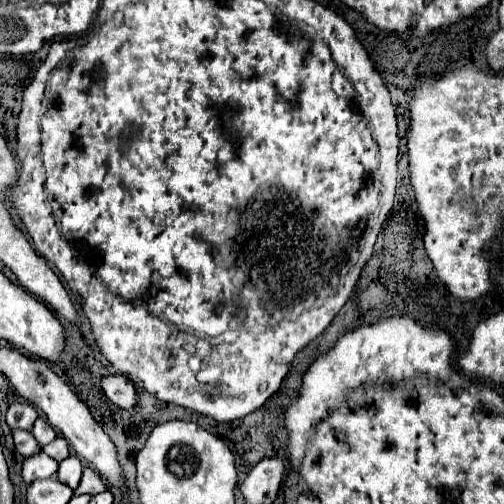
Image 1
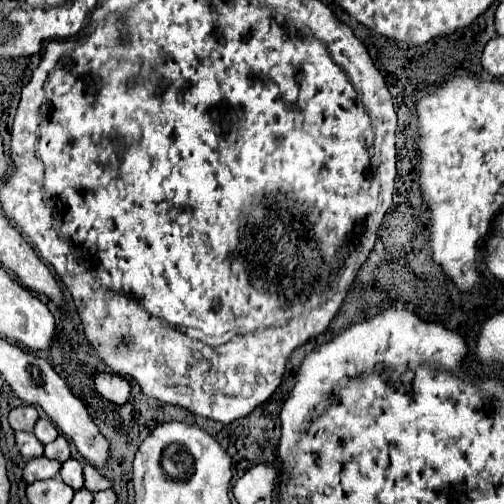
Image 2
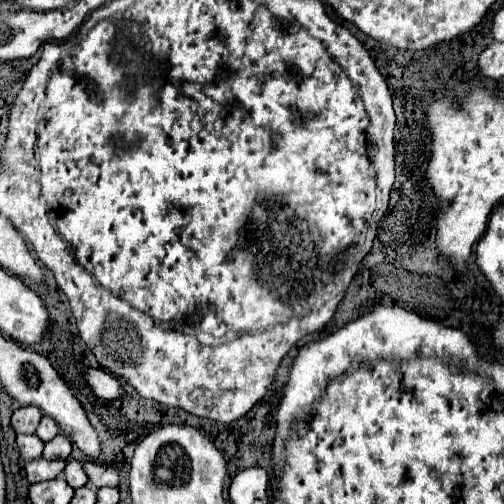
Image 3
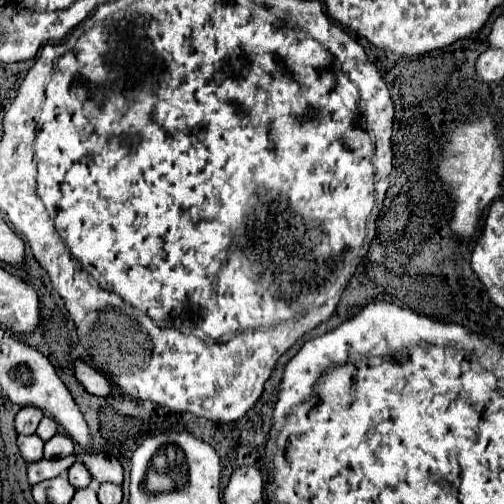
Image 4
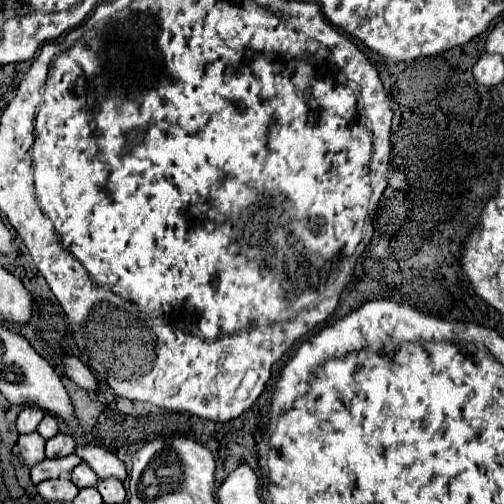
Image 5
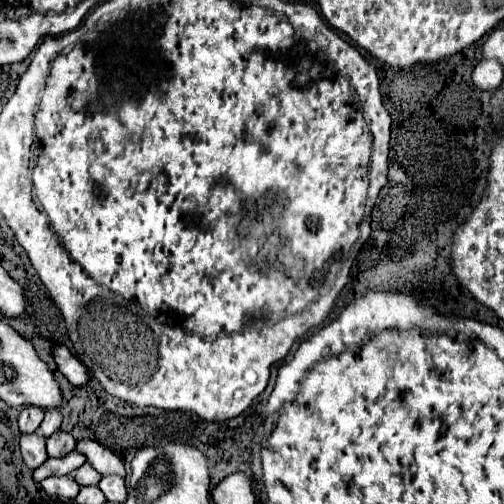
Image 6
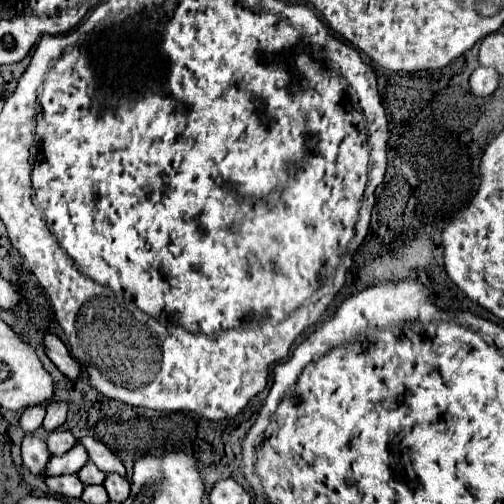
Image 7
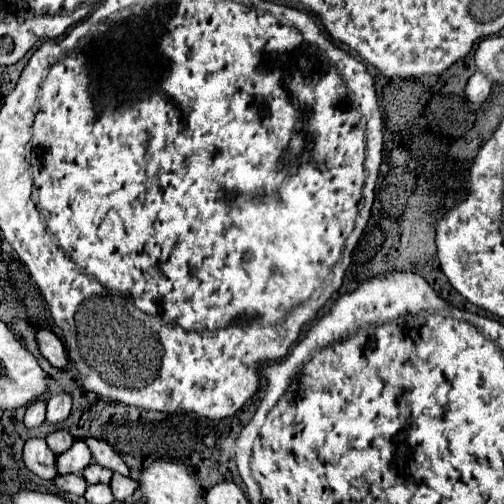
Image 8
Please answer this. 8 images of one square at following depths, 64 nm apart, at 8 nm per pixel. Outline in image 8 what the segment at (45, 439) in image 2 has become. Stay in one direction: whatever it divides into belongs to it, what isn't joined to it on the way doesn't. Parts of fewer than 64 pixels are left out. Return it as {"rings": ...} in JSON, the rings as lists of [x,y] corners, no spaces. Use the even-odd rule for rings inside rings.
{"rings":[[[58,394],[48,400],[48,412],[46,412],[46,424],[60,424],[68,418],[72,406],[70,394]]]}

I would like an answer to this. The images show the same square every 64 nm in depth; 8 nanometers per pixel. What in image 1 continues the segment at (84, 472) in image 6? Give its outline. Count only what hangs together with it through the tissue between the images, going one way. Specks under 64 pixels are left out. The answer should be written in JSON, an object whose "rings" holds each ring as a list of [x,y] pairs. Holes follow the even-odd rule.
{"rings":[[[68,456],[66,460],[60,462],[56,476],[60,482],[64,482],[72,490],[76,490],[80,484],[80,478],[82,478],[82,462],[76,456]]]}

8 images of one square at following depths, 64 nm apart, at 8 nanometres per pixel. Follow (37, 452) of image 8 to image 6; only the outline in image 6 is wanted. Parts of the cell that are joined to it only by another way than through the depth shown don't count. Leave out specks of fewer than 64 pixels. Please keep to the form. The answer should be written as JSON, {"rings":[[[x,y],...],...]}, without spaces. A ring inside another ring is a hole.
{"rings":[[[32,432],[32,434],[22,434],[20,436],[20,450],[22,450],[22,458],[26,462],[28,468],[38,468],[40,464],[44,464],[44,460],[48,458],[46,454],[46,438]]]}

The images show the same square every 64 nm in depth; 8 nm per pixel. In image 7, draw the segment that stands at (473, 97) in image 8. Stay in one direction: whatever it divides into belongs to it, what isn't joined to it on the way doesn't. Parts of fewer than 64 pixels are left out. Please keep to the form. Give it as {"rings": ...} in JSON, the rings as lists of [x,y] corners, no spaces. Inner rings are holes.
{"rings":[[[478,66],[472,76],[470,76],[470,86],[472,86],[472,94],[476,96],[488,96],[498,88],[498,80],[500,74],[494,68],[484,68]]]}

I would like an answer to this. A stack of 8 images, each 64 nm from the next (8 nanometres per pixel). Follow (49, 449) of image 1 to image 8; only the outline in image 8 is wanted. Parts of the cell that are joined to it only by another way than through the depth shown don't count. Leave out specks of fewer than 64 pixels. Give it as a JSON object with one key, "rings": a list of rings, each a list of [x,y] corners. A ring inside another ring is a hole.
{"rings":[[[56,430],[56,432],[52,432],[52,434],[46,436],[46,444],[48,444],[48,448],[50,448],[52,452],[62,454],[62,452],[66,452],[66,450],[74,444],[74,438],[72,438],[72,434],[66,432],[66,430]]]}

